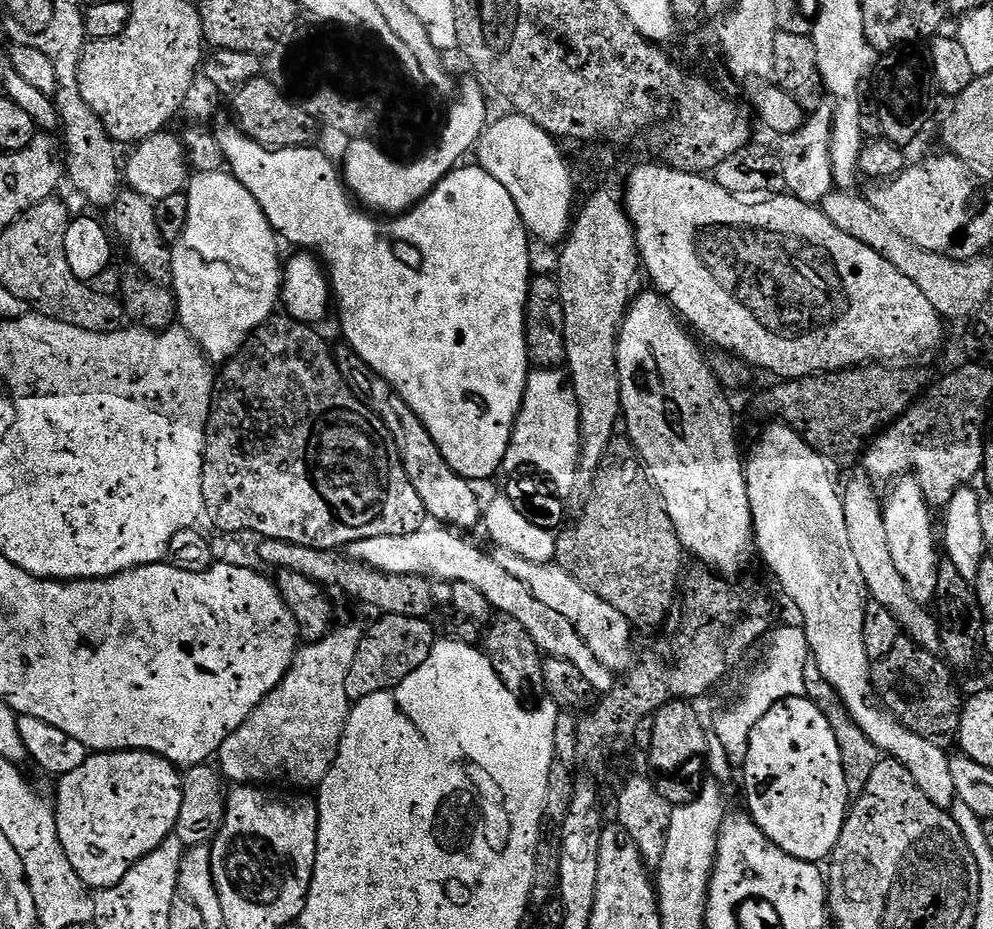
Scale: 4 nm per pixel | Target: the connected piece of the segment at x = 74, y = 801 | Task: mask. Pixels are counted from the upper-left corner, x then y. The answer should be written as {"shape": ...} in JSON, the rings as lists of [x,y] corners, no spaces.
{"shape":[[[97,752],[90,754],[78,770],[70,770],[70,774],[59,777],[54,795],[54,811],[56,813],[56,825],[58,826],[58,838],[60,848],[66,854],[70,866],[74,866],[74,874],[82,878],[82,882],[89,890],[101,890],[110,888],[122,882],[127,872],[142,858],[146,858],[151,851],[158,850],[166,838],[175,833],[178,822],[178,810],[182,810],[182,786],[184,785],[181,773],[177,765],[172,764],[164,756],[156,756],[152,752]]]}

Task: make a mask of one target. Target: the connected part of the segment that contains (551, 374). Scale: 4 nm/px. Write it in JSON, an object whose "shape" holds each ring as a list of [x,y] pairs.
{"shape":[[[541,368],[529,371],[528,385],[524,391],[524,401],[520,407],[520,413],[516,419],[516,425],[512,427],[512,437],[510,446],[506,450],[503,471],[508,474],[516,474],[519,468],[524,468],[529,464],[532,468],[537,468],[561,497],[568,498],[571,492],[577,491],[576,471],[580,465],[579,452],[579,419],[576,410],[577,398],[572,389],[569,377],[563,371],[555,368]]]}

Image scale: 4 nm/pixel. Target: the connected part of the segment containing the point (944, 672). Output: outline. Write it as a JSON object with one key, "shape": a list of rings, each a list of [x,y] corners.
{"shape":[[[901,638],[886,658],[871,665],[870,675],[879,703],[903,728],[945,750],[957,743],[962,697],[952,681],[953,673],[943,659],[918,647],[912,640]]]}

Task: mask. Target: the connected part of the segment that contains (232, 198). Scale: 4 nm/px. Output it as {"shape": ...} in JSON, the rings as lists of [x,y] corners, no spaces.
{"shape":[[[231,171],[196,172],[186,185],[186,195],[186,230],[171,245],[170,288],[176,297],[179,327],[187,332],[213,365],[220,366],[236,356],[253,330],[277,311],[282,296],[281,245],[254,194],[250,194]]]}

